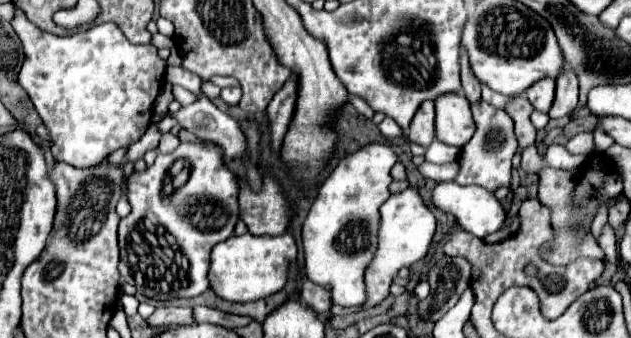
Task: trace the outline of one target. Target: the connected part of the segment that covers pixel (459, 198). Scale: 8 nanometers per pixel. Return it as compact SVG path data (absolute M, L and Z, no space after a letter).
M439 182L433 188L431 202L435 204L435 208L439 208L447 214L453 214L457 224L477 238L485 238L485 236L497 232L507 218L501 202L491 192L485 192L485 188L481 188L481 186L459 186L457 182Z

